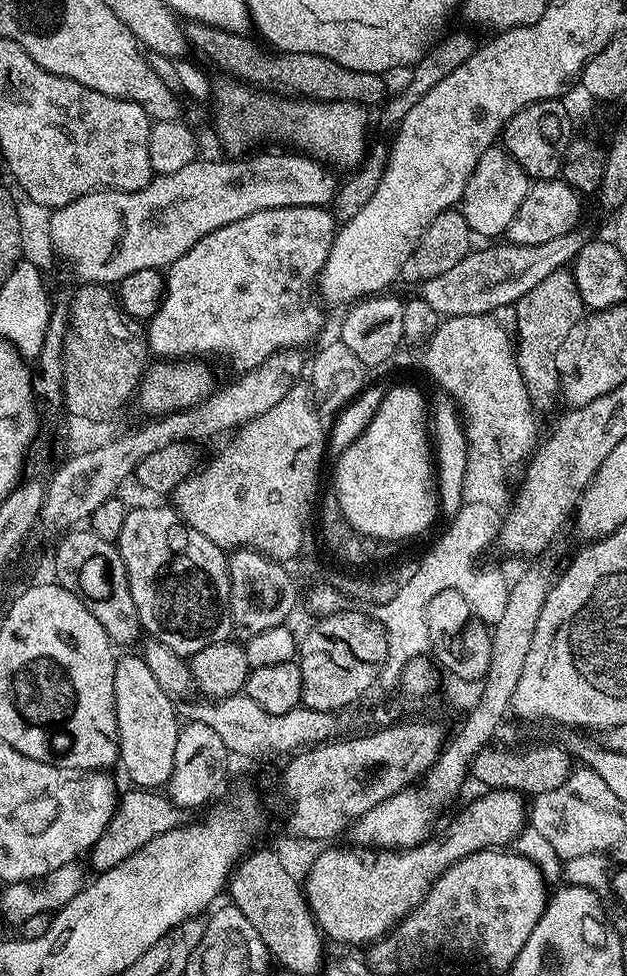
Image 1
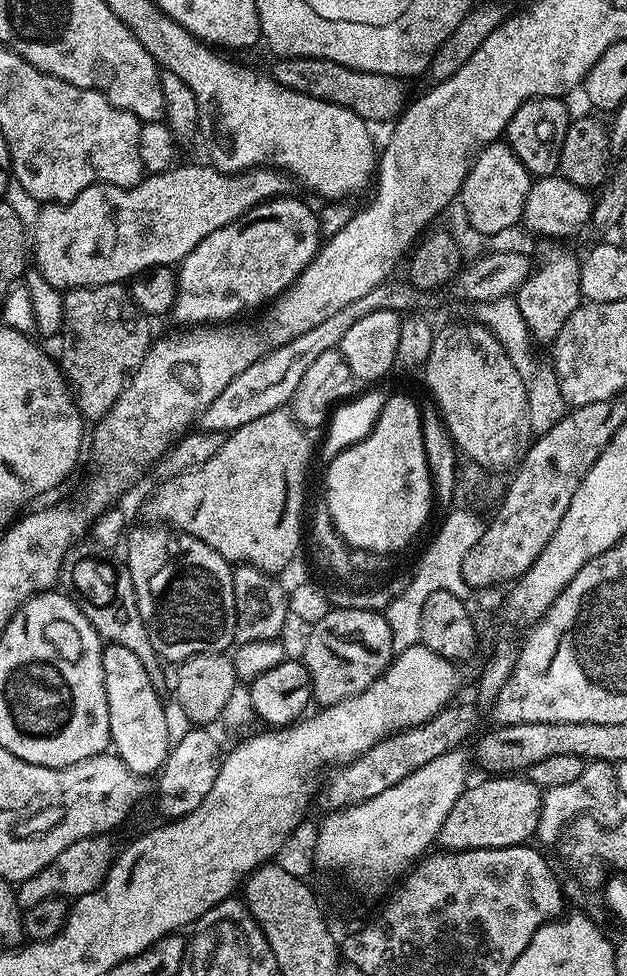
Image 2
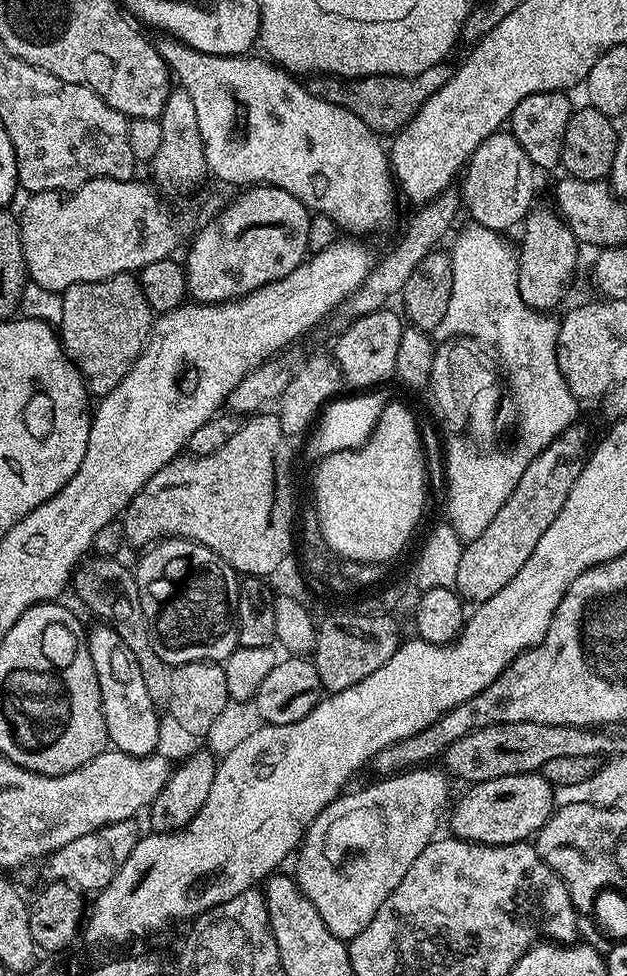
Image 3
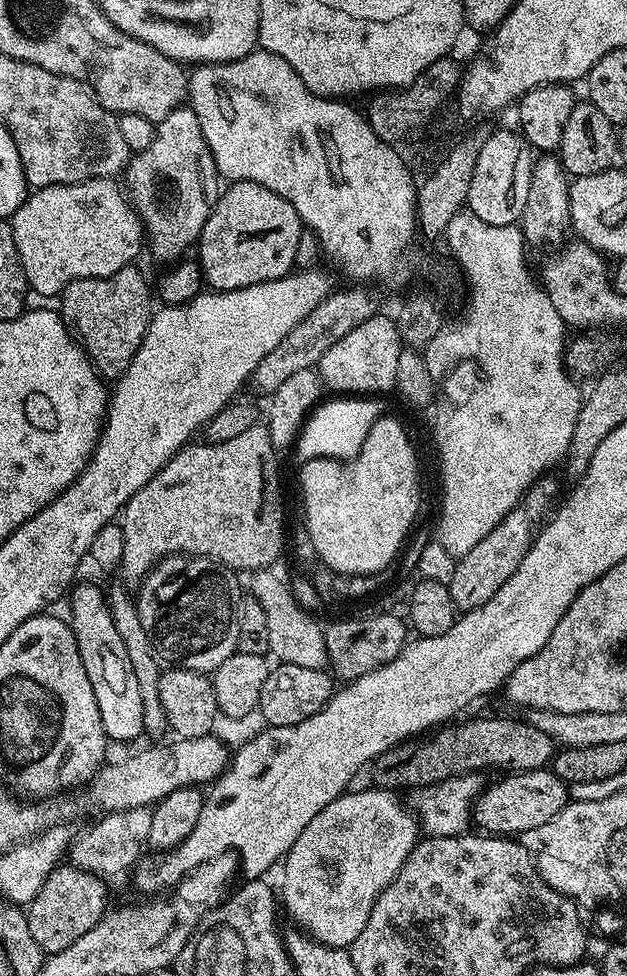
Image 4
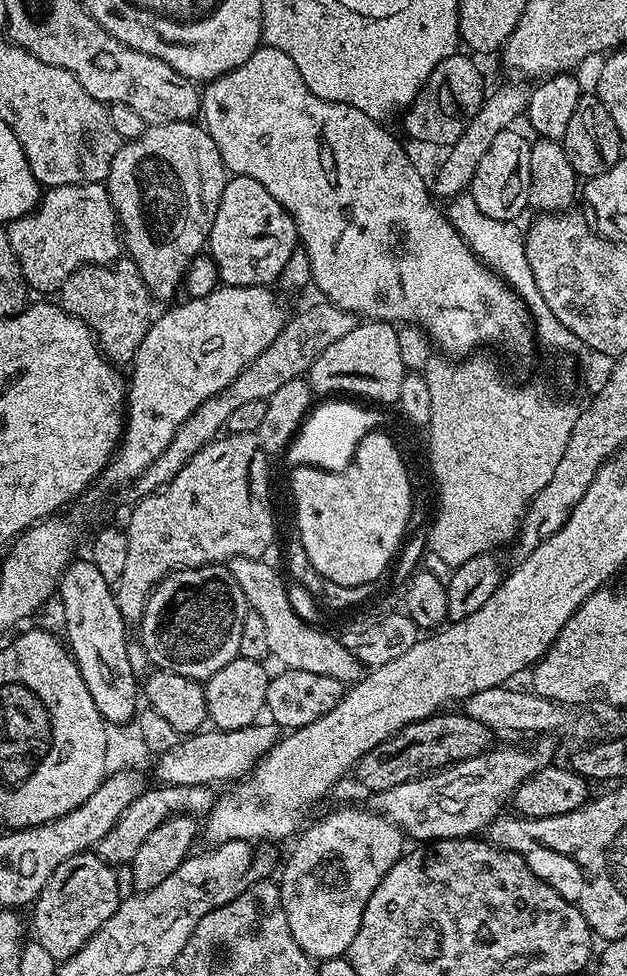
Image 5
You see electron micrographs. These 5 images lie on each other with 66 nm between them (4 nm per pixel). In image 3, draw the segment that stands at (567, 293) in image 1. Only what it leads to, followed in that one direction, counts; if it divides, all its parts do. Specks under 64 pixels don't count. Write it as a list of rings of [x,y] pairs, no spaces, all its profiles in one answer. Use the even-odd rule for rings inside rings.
[[[533,207],[522,221],[524,233],[520,236],[518,244],[518,294],[522,294],[522,302],[536,312],[551,313],[551,308],[560,304],[572,275],[576,272],[576,263],[580,260],[581,245],[576,235],[570,230],[565,220],[553,211],[551,207]]]

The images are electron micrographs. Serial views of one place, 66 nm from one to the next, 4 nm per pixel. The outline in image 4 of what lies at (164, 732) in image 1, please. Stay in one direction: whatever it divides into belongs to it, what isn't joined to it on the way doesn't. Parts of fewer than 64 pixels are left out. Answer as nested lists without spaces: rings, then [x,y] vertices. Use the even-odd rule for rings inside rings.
[[[77,583],[70,592],[70,600],[72,596],[70,623],[74,638],[78,642],[78,654],[82,658],[82,666],[86,666],[86,678],[90,678],[90,686],[94,686],[94,702],[98,702],[98,714],[102,714],[104,735],[112,742],[136,740],[144,732],[145,689],[140,684],[138,677],[135,676],[126,645],[119,637],[118,627],[115,626],[114,618],[108,607],[105,589],[100,589],[96,584],[79,584]]]

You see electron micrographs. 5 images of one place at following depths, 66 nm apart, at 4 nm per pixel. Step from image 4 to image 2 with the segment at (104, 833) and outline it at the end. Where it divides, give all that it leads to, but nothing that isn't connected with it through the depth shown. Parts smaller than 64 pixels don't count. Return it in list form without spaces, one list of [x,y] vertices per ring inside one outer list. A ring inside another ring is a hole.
[[[108,834],[82,838],[82,842],[74,842],[74,846],[68,846],[50,862],[34,878],[26,878],[19,881],[16,888],[16,901],[21,909],[27,910],[38,906],[40,902],[55,900],[57,898],[75,898],[94,890],[104,880],[104,875],[112,869],[112,861],[118,855],[118,848],[112,845],[113,837]]]

